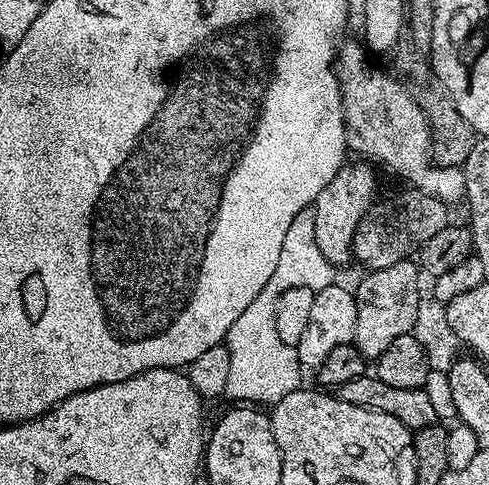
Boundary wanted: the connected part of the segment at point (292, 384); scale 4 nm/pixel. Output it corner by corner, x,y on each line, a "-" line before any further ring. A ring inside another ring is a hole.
308,208
297,212
293,224
289,224
289,233
285,235
285,244
281,244
281,256
277,259
277,268
273,276
269,276
269,284
261,288
257,300
233,320
233,328
229,328
225,345
229,352
229,384
226,397
236,398
239,404
274,404
280,402
289,392
300,389
299,357
295,347
285,344
281,336
277,336
275,309
279,298
289,292
289,288
309,288
323,290
336,281
336,267
331,265
325,256
321,256
321,248
317,248
317,236
313,232
314,209

